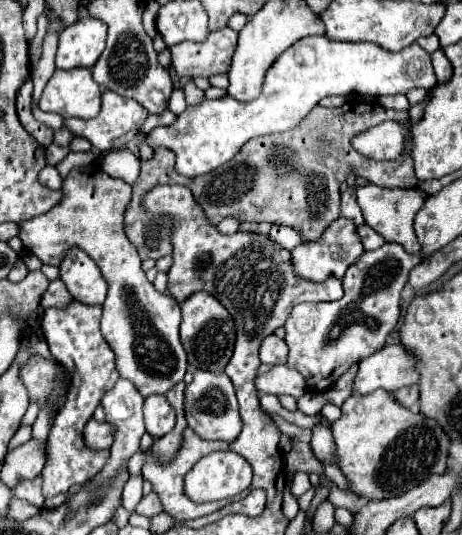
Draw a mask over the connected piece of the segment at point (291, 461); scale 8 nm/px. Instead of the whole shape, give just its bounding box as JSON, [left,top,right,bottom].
[272,417,324,477]

